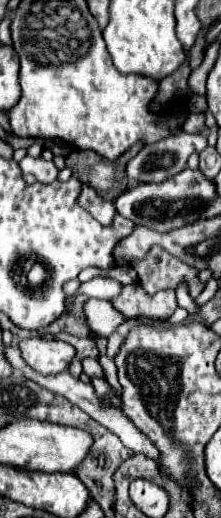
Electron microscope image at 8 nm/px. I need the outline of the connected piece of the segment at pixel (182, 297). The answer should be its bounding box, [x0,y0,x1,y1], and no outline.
[177,285,199,315]

